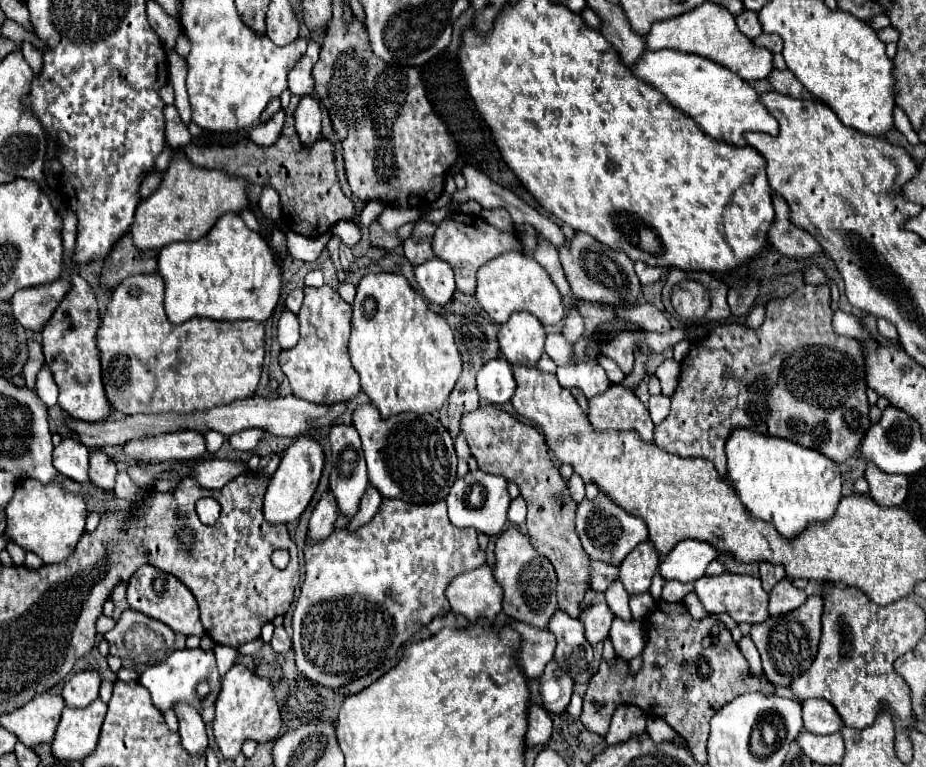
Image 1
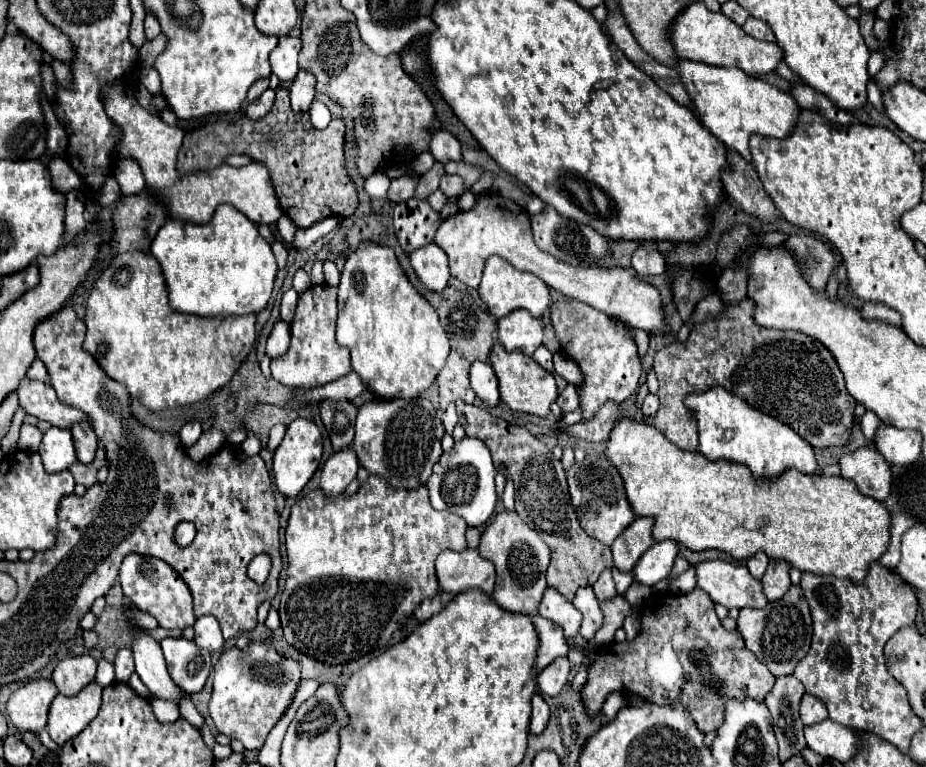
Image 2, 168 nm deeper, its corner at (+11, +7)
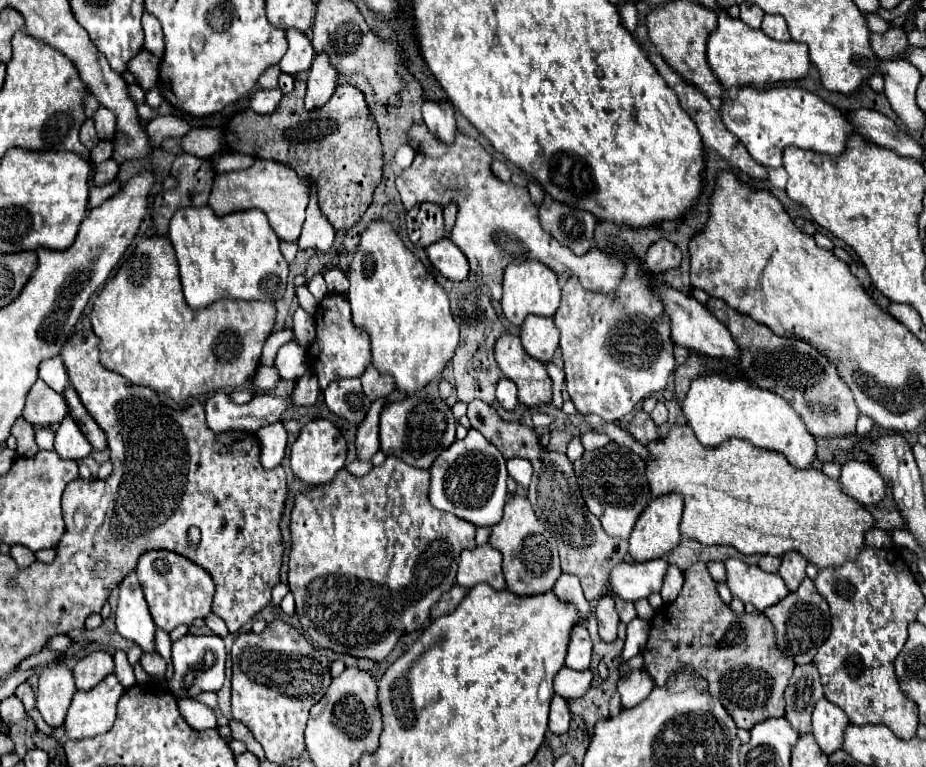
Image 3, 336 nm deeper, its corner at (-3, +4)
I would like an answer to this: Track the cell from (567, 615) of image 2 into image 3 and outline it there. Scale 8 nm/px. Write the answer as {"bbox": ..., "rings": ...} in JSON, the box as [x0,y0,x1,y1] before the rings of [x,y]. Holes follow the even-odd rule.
{"bbox":[554,573,592,625],"rings":[[[562,573],[560,579],[558,579],[556,585],[554,585],[554,595],[556,595],[560,601],[564,601],[564,603],[574,605],[576,611],[580,613],[580,623],[578,623],[578,625],[586,625],[586,619],[592,615],[592,605],[584,599],[580,581],[578,581],[574,575]]]}

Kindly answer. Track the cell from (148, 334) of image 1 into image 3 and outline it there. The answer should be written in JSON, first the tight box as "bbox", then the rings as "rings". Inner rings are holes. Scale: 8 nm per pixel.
{"bbox":[90,237,274,403],"rings":[[[150,237],[136,245],[134,253],[100,291],[90,313],[92,329],[100,339],[100,361],[130,383],[150,387],[160,395],[168,395],[176,403],[184,403],[186,399],[210,391],[244,385],[254,375],[262,345],[274,327],[274,303],[216,301],[216,305],[210,305],[208,309],[194,311],[184,301],[178,275],[176,255],[168,237]]]}

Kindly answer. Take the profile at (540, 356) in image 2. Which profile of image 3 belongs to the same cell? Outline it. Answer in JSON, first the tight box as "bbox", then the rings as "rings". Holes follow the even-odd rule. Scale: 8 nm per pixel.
{"bbox":[546,363,564,407],"rings":[[[546,363],[548,367],[548,373],[552,377],[552,383],[554,383],[554,407],[562,407],[562,389],[564,389],[564,371],[560,367],[556,367],[554,363]]]}

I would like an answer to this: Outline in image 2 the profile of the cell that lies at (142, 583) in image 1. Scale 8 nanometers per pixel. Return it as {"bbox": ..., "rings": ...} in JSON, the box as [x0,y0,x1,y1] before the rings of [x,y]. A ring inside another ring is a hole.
{"bbox":[120,554,196,628],"rings":[[[128,554],[120,566],[120,584],[124,596],[142,612],[150,612],[162,628],[186,628],[194,626],[196,616],[192,610],[192,594],[182,576],[166,562],[154,556]]]}

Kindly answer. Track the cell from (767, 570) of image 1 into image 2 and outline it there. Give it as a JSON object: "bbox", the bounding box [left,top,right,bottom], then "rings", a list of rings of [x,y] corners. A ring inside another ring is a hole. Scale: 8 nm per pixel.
{"bbox":[746,552,770,578],"rings":[[[758,552],[758,554],[754,554],[752,558],[746,560],[746,566],[748,566],[748,570],[750,570],[750,574],[752,574],[754,578],[762,578],[768,562],[770,562],[770,558],[768,558],[764,552]]]}

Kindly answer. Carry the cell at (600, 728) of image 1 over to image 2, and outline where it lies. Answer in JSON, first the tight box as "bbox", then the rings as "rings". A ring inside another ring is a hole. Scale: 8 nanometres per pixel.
{"bbox":[582,588,774,732],"rings":[[[694,588],[688,594],[668,594],[658,604],[658,610],[642,614],[642,628],[632,642],[612,644],[596,652],[596,662],[590,668],[582,696],[590,714],[602,708],[604,698],[612,690],[628,690],[648,702],[680,702],[686,704],[696,724],[704,732],[712,732],[724,722],[724,704],[730,698],[758,700],[774,686],[772,672],[754,658],[744,646],[738,630],[728,632],[716,612],[710,596]],[[698,648],[698,650],[696,650]],[[698,652],[698,656],[694,656]],[[700,664],[706,666],[702,668]]]}

